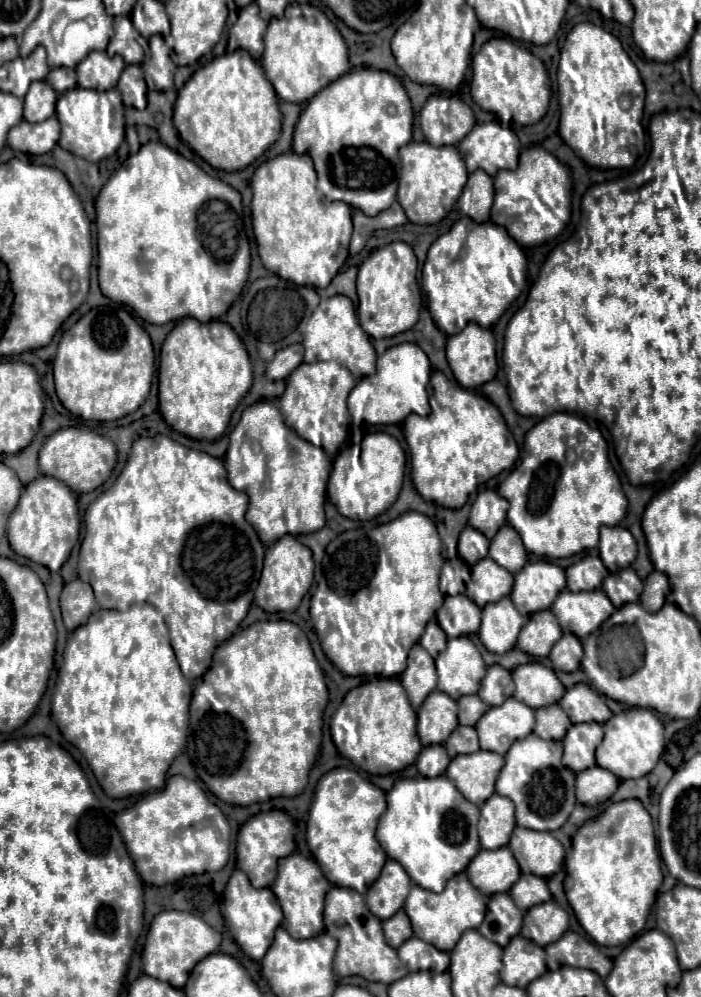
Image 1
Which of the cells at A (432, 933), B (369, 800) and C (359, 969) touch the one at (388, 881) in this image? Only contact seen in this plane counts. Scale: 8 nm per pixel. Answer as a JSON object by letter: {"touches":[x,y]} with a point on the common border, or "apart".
{"A":{"touches":[407,896]},"B":{"touches":[377,878]},"C":{"touches":[369,909]}}

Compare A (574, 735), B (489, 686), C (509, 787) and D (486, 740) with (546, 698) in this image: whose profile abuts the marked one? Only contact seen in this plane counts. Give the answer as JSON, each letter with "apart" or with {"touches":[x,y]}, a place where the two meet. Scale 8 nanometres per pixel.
{"A":"apart","B":{"touches":[513,683]},"C":"apart","D":{"touches":[522,702]}}

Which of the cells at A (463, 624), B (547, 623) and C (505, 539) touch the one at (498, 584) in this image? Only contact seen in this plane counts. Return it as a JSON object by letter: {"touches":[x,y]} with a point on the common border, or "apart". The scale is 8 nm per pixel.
{"A":{"touches":[473,601]},"B":"apart","C":{"touches":[500,565]}}

